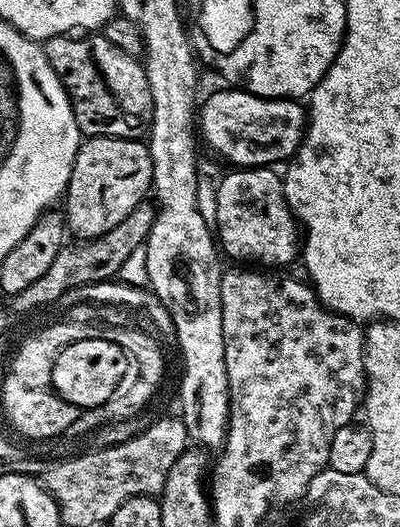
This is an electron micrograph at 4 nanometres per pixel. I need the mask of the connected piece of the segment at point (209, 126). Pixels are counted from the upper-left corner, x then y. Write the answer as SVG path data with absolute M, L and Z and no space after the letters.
M222 87L213 92L197 111L197 131L200 140L221 158L235 164L239 169L259 169L271 167L279 161L294 158L296 150L306 132L306 108L294 98L264 98L255 96L244 89Z

